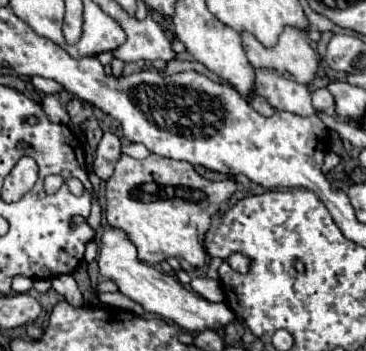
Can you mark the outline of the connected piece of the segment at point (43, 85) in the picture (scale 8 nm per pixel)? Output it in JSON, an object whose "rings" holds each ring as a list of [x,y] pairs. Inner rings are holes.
{"rings":[[[33,76],[31,84],[35,86],[35,90],[45,92],[45,94],[57,94],[57,92],[63,90],[63,86],[57,84],[55,80],[47,80],[47,78],[41,78],[41,76]]]}

